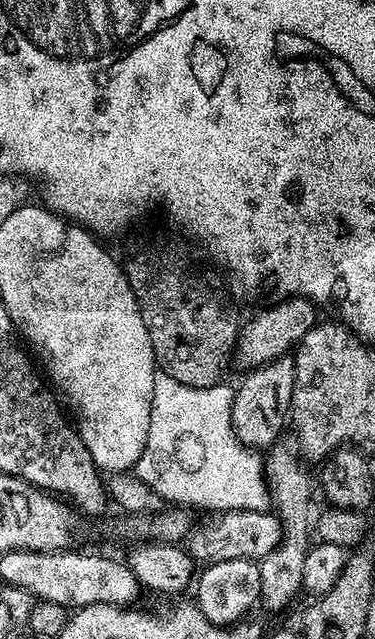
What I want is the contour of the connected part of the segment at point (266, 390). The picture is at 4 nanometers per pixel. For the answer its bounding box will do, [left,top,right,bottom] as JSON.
[231,355,296,450]

